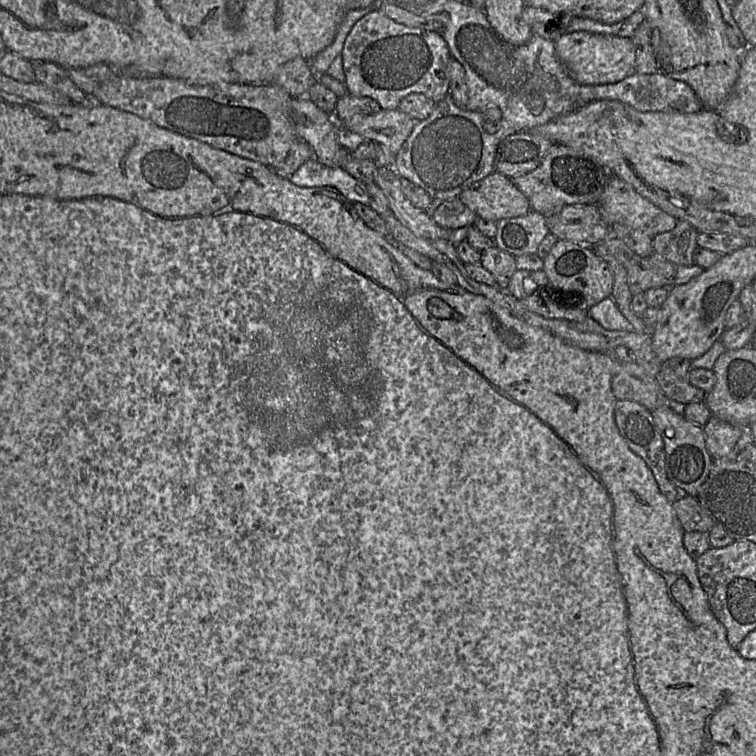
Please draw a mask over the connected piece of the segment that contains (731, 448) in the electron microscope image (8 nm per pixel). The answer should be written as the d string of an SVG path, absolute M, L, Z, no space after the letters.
M711 416L703 426L706 448L713 458L735 459L738 453L752 444L749 426L738 426Z

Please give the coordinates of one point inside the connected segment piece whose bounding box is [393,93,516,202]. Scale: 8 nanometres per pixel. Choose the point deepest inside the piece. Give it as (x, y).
(446, 153)

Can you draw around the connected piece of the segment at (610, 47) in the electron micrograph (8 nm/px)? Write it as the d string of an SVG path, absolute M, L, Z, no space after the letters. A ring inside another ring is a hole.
M578 31L563 34L555 41L555 47L566 72L582 85L614 84L635 73L635 46L631 38Z

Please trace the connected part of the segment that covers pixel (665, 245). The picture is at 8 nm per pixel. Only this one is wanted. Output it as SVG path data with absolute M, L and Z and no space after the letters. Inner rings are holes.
M680 221L671 231L653 237L653 252L677 265L694 265L693 254L698 248L699 231L687 221Z

